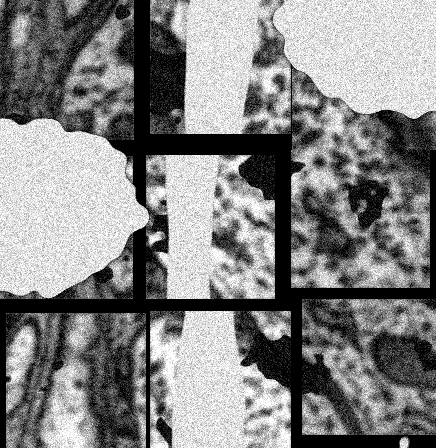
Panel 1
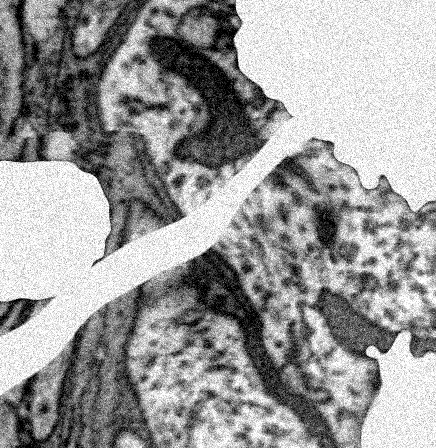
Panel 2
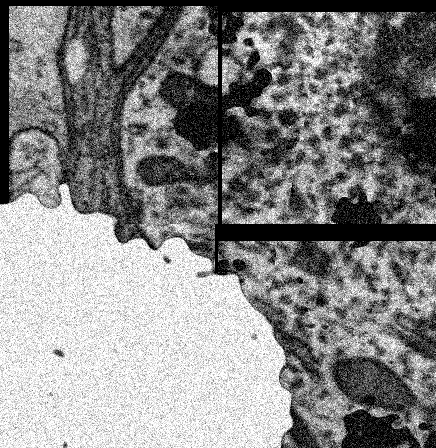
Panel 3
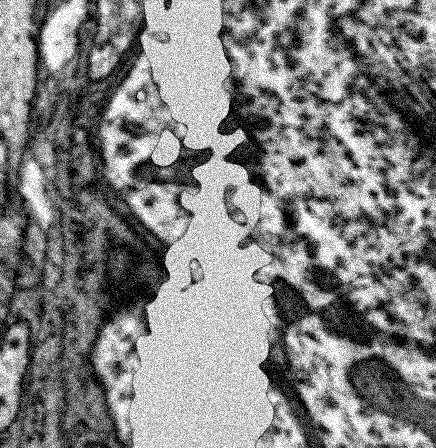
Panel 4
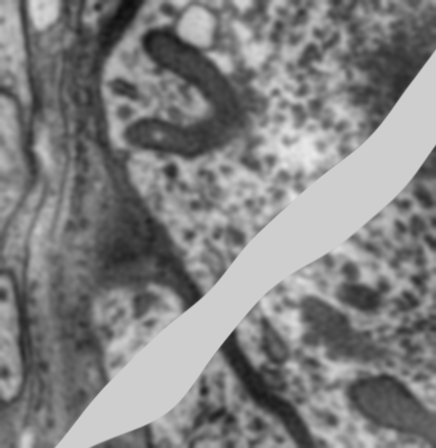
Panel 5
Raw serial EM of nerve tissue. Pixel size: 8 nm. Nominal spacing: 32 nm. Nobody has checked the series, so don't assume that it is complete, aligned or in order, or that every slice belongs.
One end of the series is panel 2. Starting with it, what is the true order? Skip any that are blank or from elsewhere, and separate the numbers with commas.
2, 4, 5, 3, 1

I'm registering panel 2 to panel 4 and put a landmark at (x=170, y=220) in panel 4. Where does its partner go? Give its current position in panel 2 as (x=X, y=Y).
(x=191, y=200)

